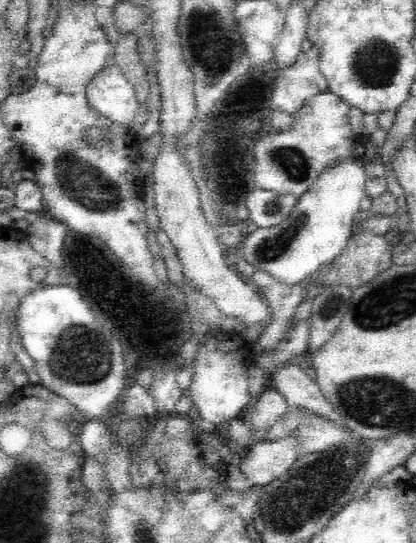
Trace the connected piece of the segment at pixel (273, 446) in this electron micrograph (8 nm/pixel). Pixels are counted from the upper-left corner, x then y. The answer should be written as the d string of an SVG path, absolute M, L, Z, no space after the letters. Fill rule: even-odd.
M295 435L278 441L259 441L242 461L240 469L256 486L264 486L282 477L300 456Z

